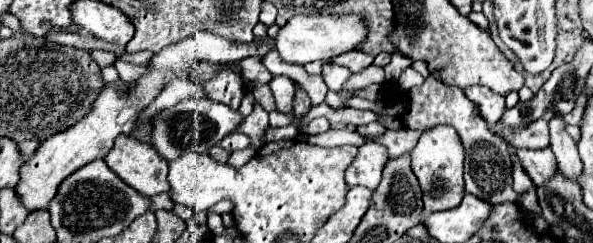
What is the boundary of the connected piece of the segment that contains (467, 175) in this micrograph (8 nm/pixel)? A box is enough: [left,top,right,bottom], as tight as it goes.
[386,74,518,204]

